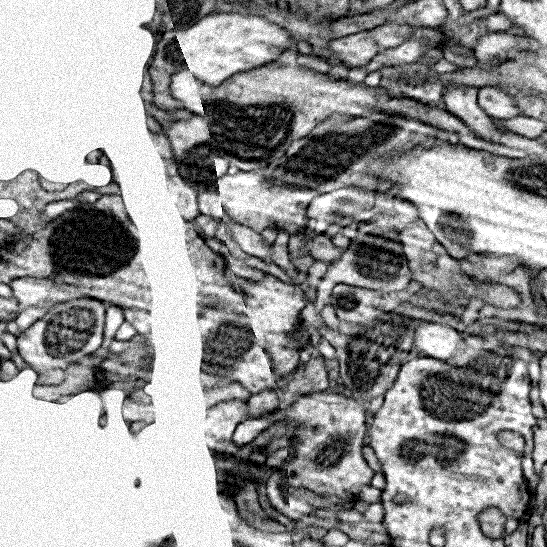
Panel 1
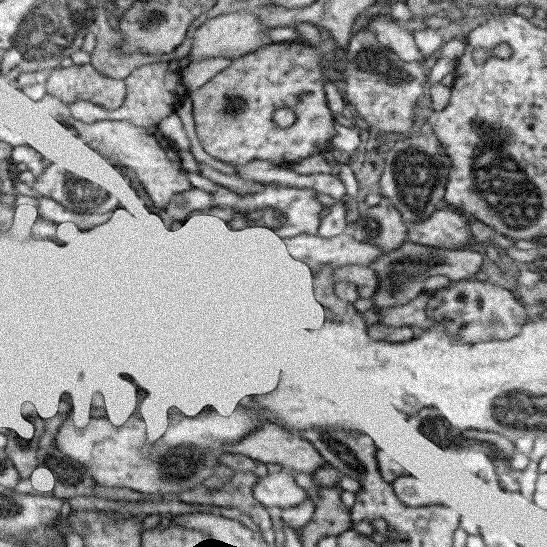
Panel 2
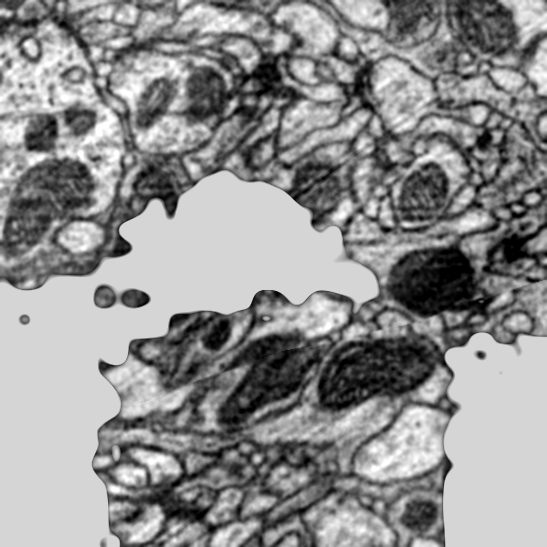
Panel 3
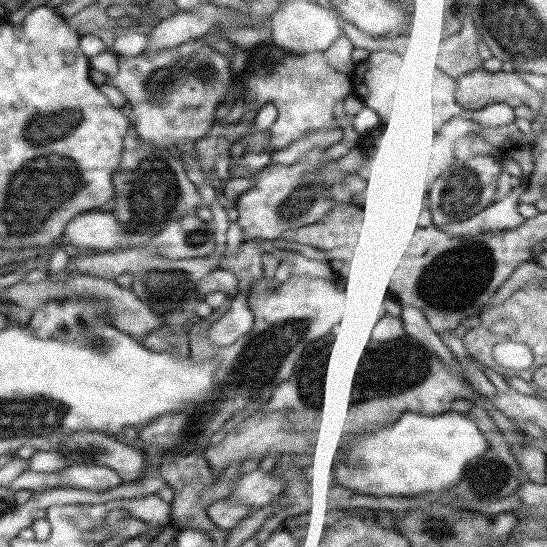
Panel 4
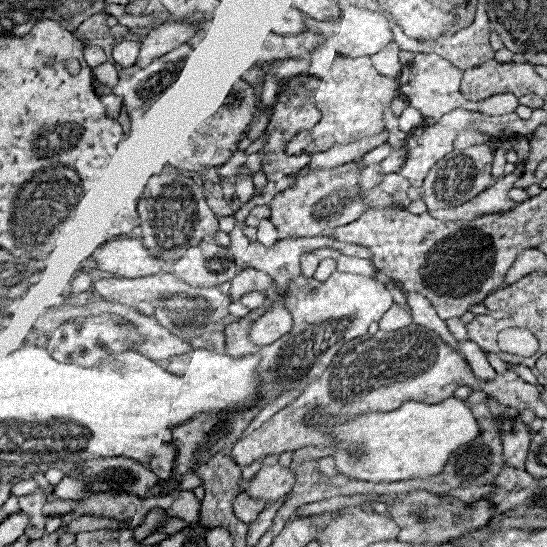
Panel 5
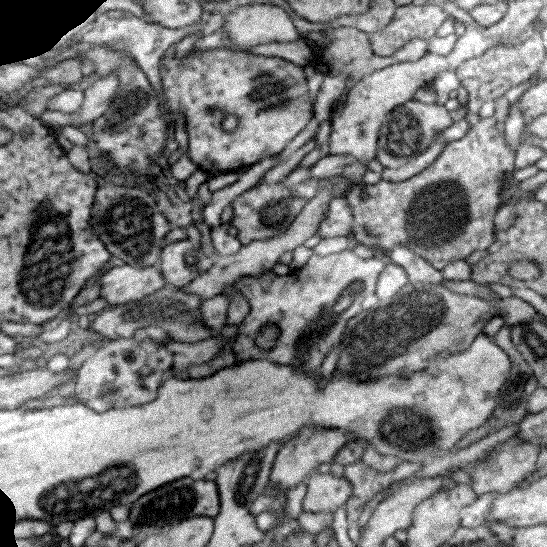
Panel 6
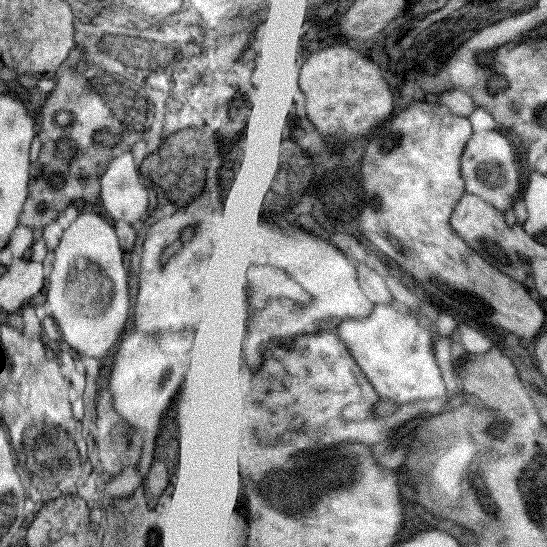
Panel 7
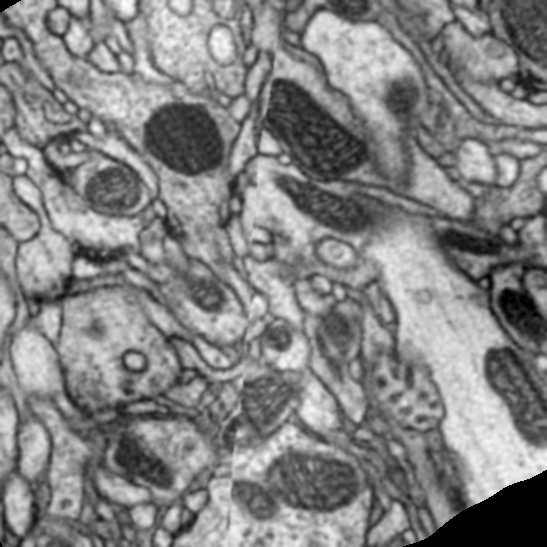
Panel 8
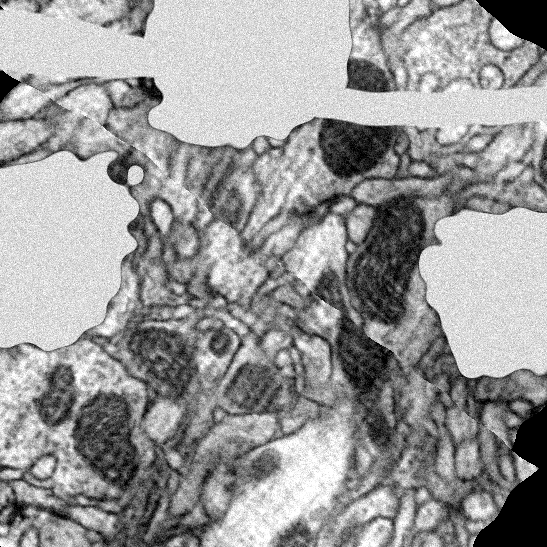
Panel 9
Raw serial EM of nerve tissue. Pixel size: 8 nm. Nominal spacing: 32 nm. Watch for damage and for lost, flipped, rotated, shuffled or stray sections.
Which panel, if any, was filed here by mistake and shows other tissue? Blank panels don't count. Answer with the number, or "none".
7

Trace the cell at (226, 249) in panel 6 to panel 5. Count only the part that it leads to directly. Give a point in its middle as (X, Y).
(267, 234)

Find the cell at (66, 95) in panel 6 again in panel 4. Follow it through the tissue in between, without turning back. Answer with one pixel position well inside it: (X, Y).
(129, 45)

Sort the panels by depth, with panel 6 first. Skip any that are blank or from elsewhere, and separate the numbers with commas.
6, 2, 8, 5, 4, 9, 1, 3

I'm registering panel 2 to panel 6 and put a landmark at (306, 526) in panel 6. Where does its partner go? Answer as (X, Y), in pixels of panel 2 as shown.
(311, 517)

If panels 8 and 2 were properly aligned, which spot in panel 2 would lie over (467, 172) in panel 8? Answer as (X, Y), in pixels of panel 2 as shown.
(279, 478)

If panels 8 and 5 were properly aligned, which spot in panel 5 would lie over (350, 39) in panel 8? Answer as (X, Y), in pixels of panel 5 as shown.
(438, 441)

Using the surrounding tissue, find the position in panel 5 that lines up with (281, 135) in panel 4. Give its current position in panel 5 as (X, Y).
(324, 137)

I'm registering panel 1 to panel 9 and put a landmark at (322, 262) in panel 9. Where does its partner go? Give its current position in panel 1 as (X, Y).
(252, 193)

